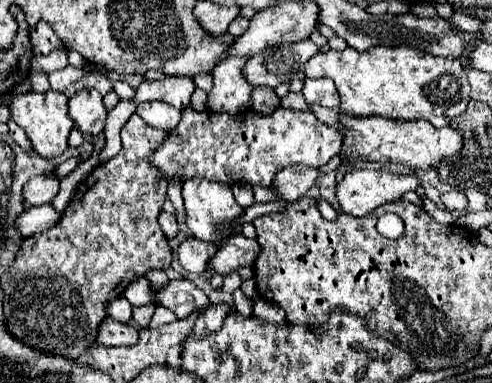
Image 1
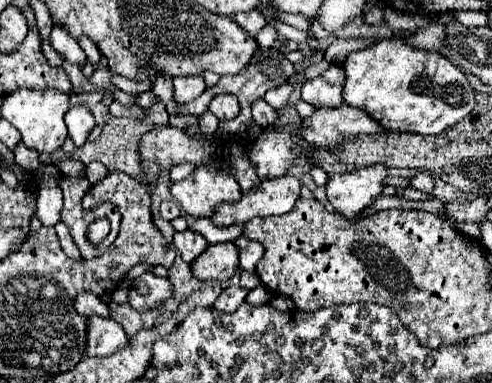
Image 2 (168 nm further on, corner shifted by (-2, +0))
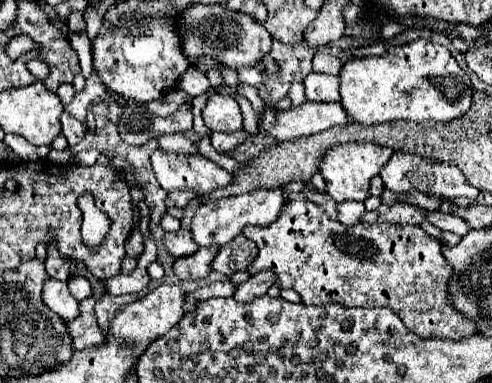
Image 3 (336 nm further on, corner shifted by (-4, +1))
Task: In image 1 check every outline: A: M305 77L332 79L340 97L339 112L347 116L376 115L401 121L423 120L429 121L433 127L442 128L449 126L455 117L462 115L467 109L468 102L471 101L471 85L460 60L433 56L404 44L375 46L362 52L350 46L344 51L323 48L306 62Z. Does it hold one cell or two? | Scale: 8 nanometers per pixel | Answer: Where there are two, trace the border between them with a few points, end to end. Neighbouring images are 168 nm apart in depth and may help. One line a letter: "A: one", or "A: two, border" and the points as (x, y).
A: one

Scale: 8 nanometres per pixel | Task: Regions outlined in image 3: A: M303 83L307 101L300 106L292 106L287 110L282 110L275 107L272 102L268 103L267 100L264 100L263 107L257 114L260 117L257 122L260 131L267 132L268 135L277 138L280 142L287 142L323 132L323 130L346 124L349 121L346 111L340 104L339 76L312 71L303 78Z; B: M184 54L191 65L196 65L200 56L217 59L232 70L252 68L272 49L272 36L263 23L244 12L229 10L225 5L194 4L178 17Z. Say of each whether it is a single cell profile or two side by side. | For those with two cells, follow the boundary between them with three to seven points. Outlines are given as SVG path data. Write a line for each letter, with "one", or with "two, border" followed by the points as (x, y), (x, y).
A: two, border (307, 101), (337, 101), (339, 103)
B: one

